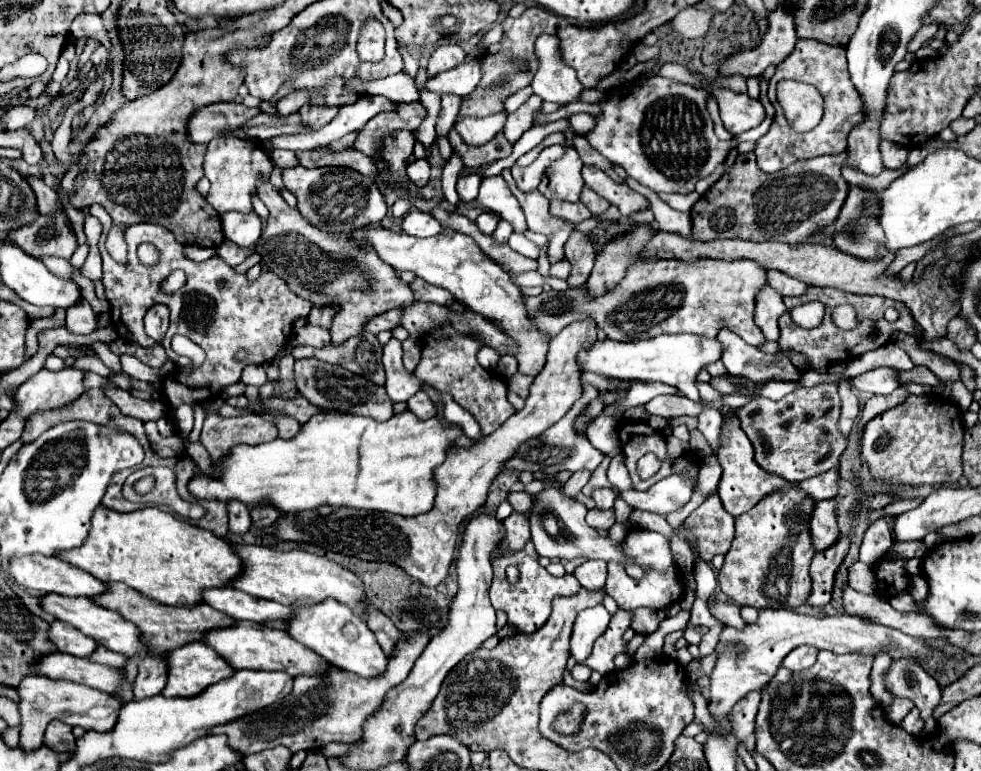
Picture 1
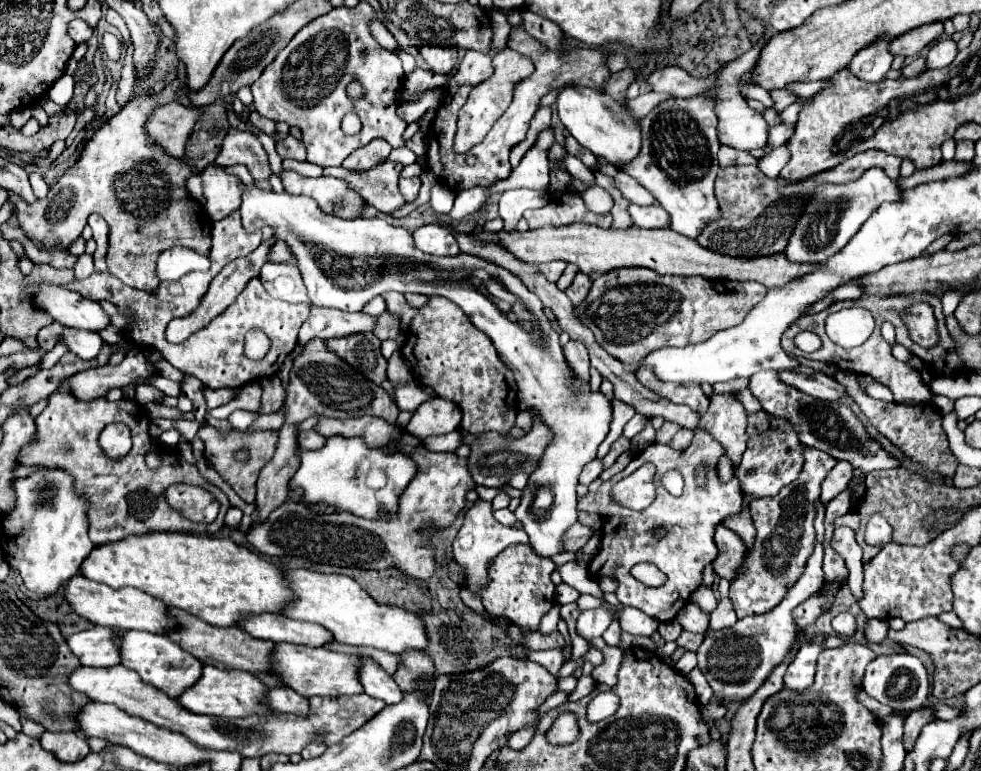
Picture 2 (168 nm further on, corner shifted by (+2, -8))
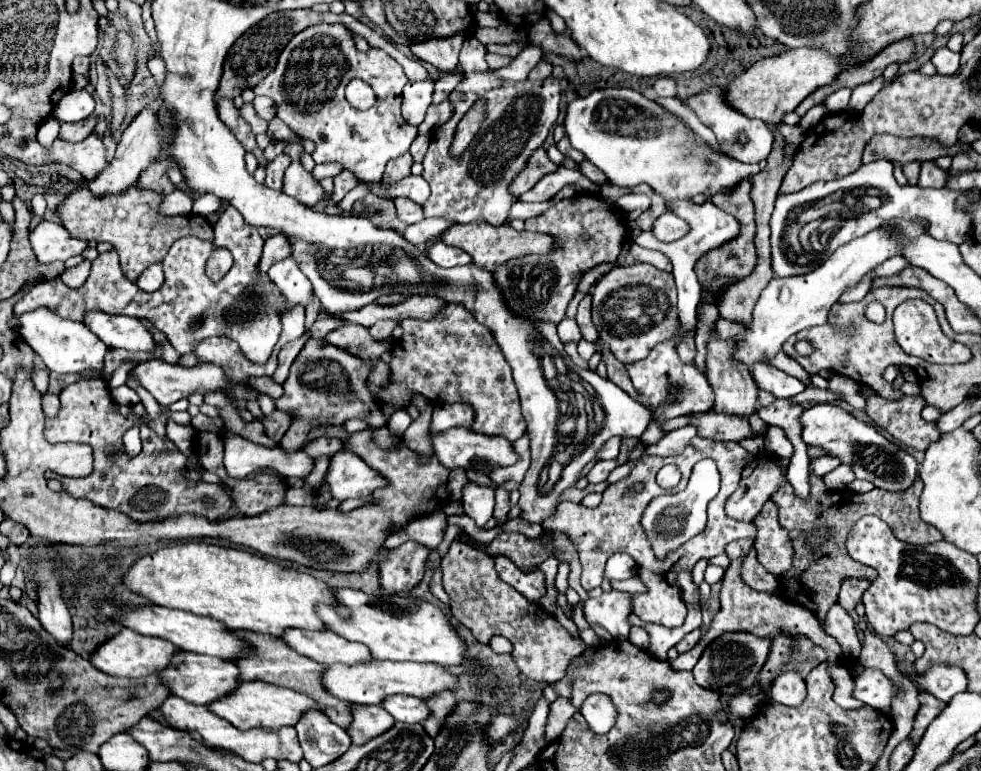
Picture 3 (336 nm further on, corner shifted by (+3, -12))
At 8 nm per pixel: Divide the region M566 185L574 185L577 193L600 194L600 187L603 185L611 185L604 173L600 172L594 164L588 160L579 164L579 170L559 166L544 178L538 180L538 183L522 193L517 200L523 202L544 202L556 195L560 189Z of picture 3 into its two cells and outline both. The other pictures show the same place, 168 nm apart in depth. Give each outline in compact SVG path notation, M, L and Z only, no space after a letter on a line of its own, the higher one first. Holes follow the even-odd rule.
M584 160L584 162L579 164L579 172L588 177L590 181L593 181L593 183L597 183L601 186L611 185L608 178L606 178L606 175L601 173L600 169L597 169L597 167L595 167L595 165L590 163L588 160Z
M559 166L554 172L550 172L544 175L544 178L539 179L538 183L536 183L530 191L522 193L522 195L517 197L517 200L523 202L548 201L548 199L551 199L551 197L556 195L560 189L563 189L566 185L574 185L577 193L599 195L601 190L601 185L590 181L590 179L579 172L579 170Z

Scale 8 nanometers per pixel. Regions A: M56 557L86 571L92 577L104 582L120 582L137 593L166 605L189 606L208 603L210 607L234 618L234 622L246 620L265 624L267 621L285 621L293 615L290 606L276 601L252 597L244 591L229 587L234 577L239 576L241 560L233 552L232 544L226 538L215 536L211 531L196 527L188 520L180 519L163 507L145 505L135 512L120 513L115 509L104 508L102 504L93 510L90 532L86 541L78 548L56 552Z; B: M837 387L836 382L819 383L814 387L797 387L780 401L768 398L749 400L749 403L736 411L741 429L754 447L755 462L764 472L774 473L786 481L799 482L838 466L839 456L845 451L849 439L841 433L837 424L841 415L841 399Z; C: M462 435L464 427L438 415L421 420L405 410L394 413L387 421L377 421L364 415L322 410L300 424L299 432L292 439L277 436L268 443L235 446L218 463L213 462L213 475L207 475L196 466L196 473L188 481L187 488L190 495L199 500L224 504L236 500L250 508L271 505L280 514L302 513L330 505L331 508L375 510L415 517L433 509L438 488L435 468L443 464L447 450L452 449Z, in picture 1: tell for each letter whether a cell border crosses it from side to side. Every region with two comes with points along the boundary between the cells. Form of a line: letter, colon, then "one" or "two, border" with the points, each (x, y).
A: two, border (227, 586), (205, 588), (200, 593), (202, 601)
B: one
C: one

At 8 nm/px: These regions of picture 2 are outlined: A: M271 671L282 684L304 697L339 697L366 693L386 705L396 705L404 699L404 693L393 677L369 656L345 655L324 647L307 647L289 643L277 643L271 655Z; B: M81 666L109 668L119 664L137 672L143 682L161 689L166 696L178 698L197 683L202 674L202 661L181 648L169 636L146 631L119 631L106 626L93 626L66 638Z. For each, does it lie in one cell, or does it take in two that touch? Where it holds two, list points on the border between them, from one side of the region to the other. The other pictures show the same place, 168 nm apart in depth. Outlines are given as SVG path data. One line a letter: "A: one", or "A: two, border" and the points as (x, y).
A: two, border (359, 657), (359, 680), (364, 691)
B: two, border (119, 631), (115, 642), (119, 649), (121, 663)

